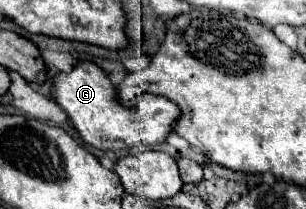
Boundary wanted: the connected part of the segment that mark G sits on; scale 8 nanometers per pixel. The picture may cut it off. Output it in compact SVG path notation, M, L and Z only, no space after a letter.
M91 61L77 63L69 73L53 77L51 95L55 103L67 113L69 123L77 129L81 139L101 151L119 151L133 145L155 145L165 141L179 117L179 107L163 97L143 93L143 109L127 109L117 101L115 85Z

